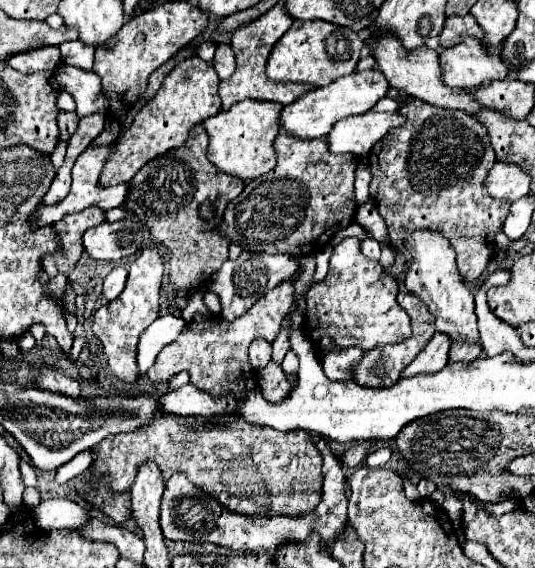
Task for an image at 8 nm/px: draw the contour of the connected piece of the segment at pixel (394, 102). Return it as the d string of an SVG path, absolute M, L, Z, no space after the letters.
M386 97L386 101L380 101L374 111L398 111L404 105L406 105L406 99L390 99L390 97Z

